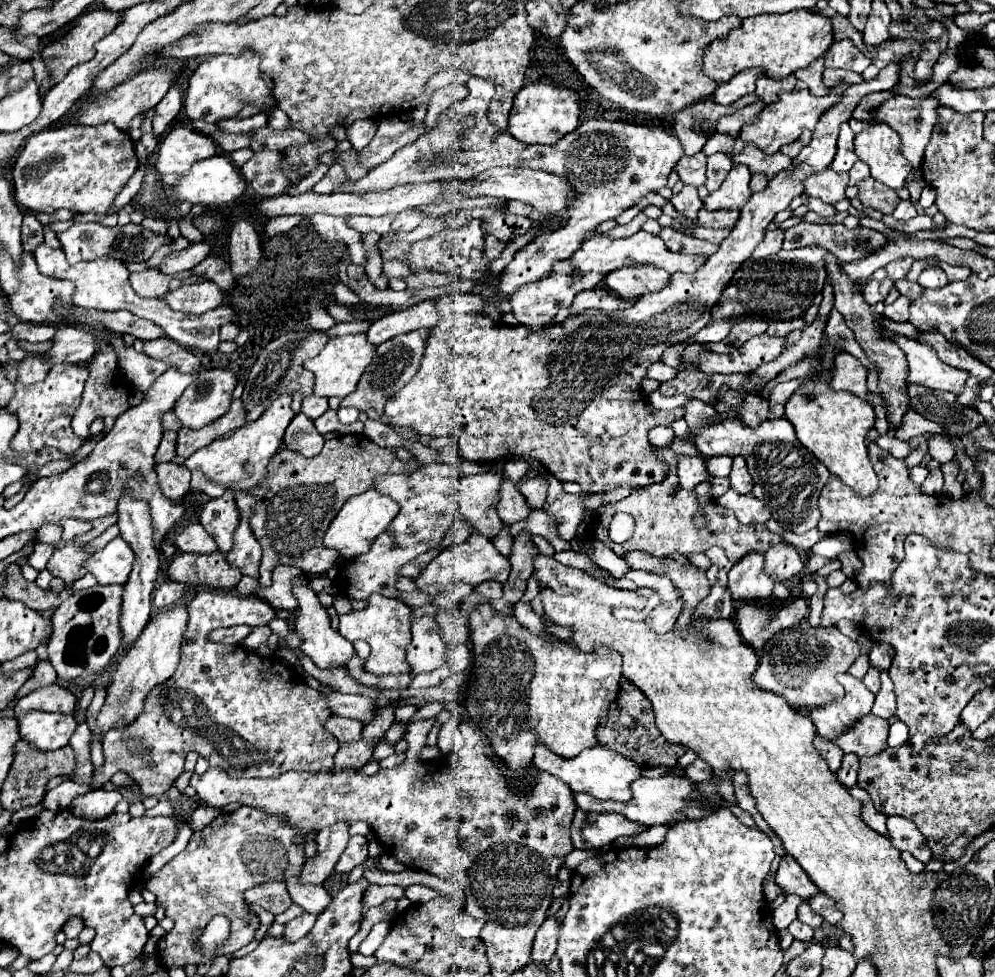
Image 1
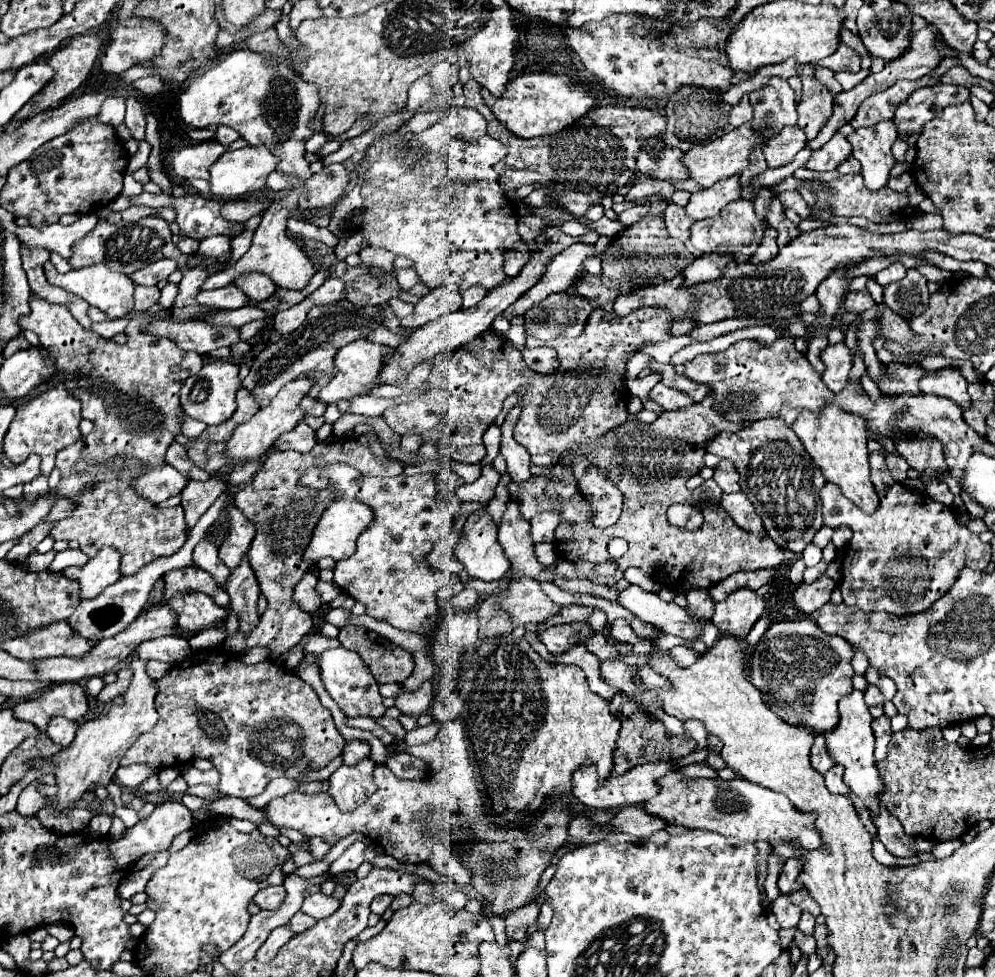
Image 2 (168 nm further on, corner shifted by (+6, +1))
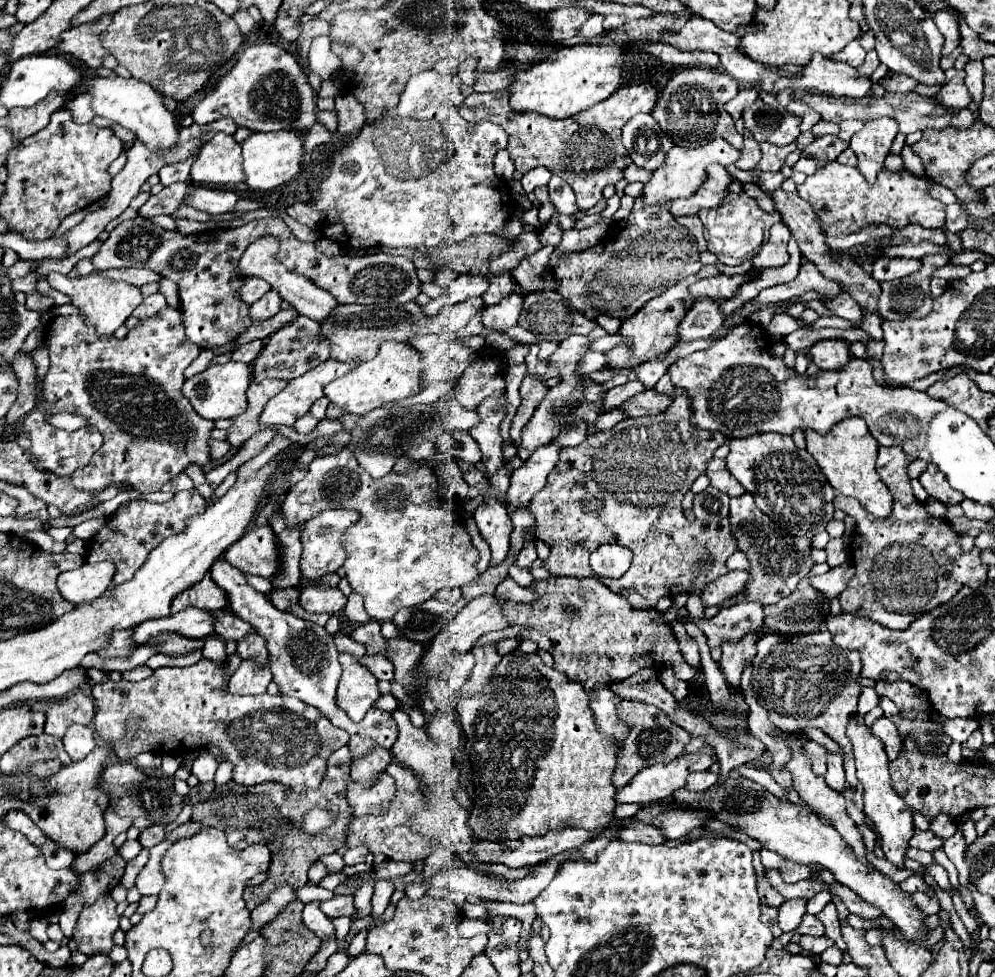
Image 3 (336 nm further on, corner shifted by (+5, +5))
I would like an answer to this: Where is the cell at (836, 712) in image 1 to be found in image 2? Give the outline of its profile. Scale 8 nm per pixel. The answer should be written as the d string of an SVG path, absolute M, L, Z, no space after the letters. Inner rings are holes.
M858 689L848 693L840 701L838 711L840 711L838 725L834 727L834 731L824 733L826 749L838 765L844 765L846 785L852 789L852 793L856 793L864 801L866 809L874 815L874 813L878 813L878 793L884 789L884 783L882 783L882 777L874 765L874 755L872 755L874 753L874 735L870 729L872 715L868 711L868 705L864 703L864 693Z

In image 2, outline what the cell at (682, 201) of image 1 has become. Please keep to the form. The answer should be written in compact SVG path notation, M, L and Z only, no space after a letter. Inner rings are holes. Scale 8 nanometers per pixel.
M670 203L666 213L664 213L664 221L666 221L666 229L668 233L674 237L674 239L680 239L680 241L686 241L690 237L690 225L694 223L692 217L686 217L686 211L684 207L676 205L676 203Z

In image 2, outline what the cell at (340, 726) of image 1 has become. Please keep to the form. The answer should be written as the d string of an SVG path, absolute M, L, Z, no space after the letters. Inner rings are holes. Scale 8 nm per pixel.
M344 741L344 749L342 749L342 761L346 765L356 765L360 759L370 755L370 745L366 741Z

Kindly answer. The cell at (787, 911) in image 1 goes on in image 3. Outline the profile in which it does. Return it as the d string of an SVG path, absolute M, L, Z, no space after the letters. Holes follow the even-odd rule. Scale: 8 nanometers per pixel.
M791 899L779 907L779 927L783 929L783 933L795 931L799 927L801 917L807 911L805 907L807 907L805 899Z

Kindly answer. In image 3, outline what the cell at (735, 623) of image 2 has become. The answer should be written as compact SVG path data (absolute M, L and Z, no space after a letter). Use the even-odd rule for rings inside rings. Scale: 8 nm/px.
M747 635L741 643L723 643L723 657L719 661L725 679L733 689L741 687L741 673L755 659L755 635Z

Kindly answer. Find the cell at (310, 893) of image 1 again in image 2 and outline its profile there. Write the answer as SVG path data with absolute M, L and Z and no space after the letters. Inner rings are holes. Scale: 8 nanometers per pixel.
M314 893L314 895L306 897L302 911L314 919L322 919L322 917L332 915L338 907L340 907L340 901L336 901L334 897L328 897L324 893Z

